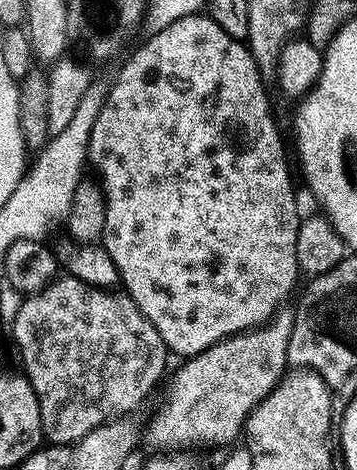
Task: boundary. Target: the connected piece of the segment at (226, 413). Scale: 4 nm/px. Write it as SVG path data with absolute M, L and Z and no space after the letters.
M282 307L269 318L268 322L249 329L245 333L236 333L233 337L224 337L219 343L207 347L202 353L182 360L181 366L168 378L165 389L165 402L153 413L149 426L144 426L143 441L153 451L189 451L192 445L225 445L242 436L245 420L255 406L279 384L287 372L289 356L287 343L291 343L291 327L295 327L295 312L292 308Z

